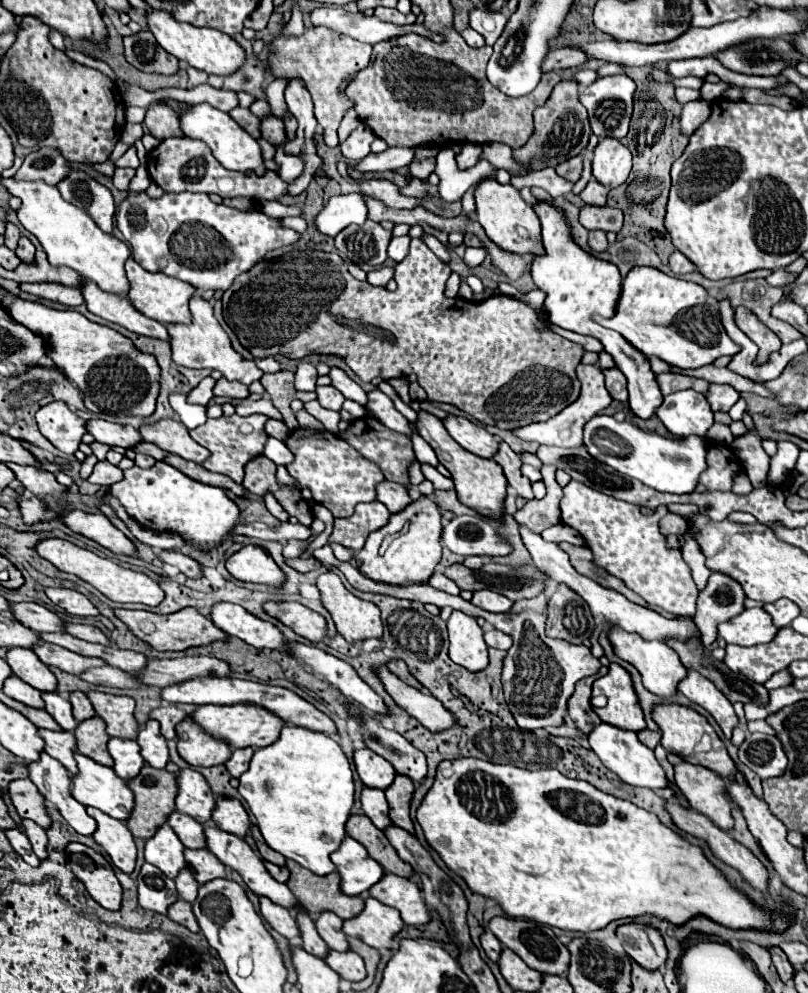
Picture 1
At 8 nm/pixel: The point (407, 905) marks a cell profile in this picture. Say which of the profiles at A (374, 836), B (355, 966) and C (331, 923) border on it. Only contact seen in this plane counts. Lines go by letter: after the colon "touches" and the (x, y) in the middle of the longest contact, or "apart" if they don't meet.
A: touches (397, 874)
B: apart
C: apart

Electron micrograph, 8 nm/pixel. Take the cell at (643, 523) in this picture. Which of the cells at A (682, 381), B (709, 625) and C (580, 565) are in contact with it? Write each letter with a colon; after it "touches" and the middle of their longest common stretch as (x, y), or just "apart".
A: apart
B: touches (696, 603)
C: touches (614, 576)

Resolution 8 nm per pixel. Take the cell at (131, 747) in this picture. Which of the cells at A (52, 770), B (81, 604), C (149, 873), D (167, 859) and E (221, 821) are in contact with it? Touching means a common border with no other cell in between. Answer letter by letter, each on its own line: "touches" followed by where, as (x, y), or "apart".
A: apart
B: apart
C: apart
D: apart
E: apart

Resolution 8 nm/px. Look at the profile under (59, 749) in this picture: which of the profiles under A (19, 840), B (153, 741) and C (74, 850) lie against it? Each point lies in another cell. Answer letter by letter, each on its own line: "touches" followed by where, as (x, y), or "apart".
A: apart
B: apart
C: apart

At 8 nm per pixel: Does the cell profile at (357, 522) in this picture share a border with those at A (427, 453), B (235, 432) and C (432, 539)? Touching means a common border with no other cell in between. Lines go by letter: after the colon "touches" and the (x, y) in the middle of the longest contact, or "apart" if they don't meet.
A: apart
B: apart
C: touches (373, 532)

